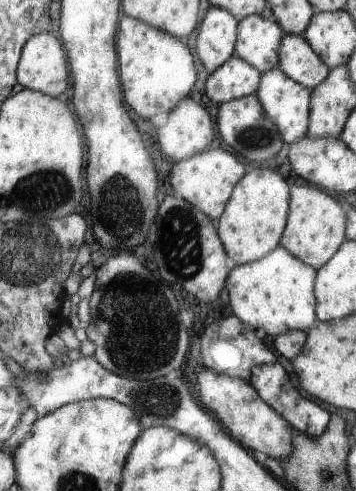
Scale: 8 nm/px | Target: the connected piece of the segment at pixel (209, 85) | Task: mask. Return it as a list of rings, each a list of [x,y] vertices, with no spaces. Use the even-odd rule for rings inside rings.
[[[231,57],[206,80],[206,94],[210,101],[224,104],[250,94],[255,94],[263,73],[241,57]]]

